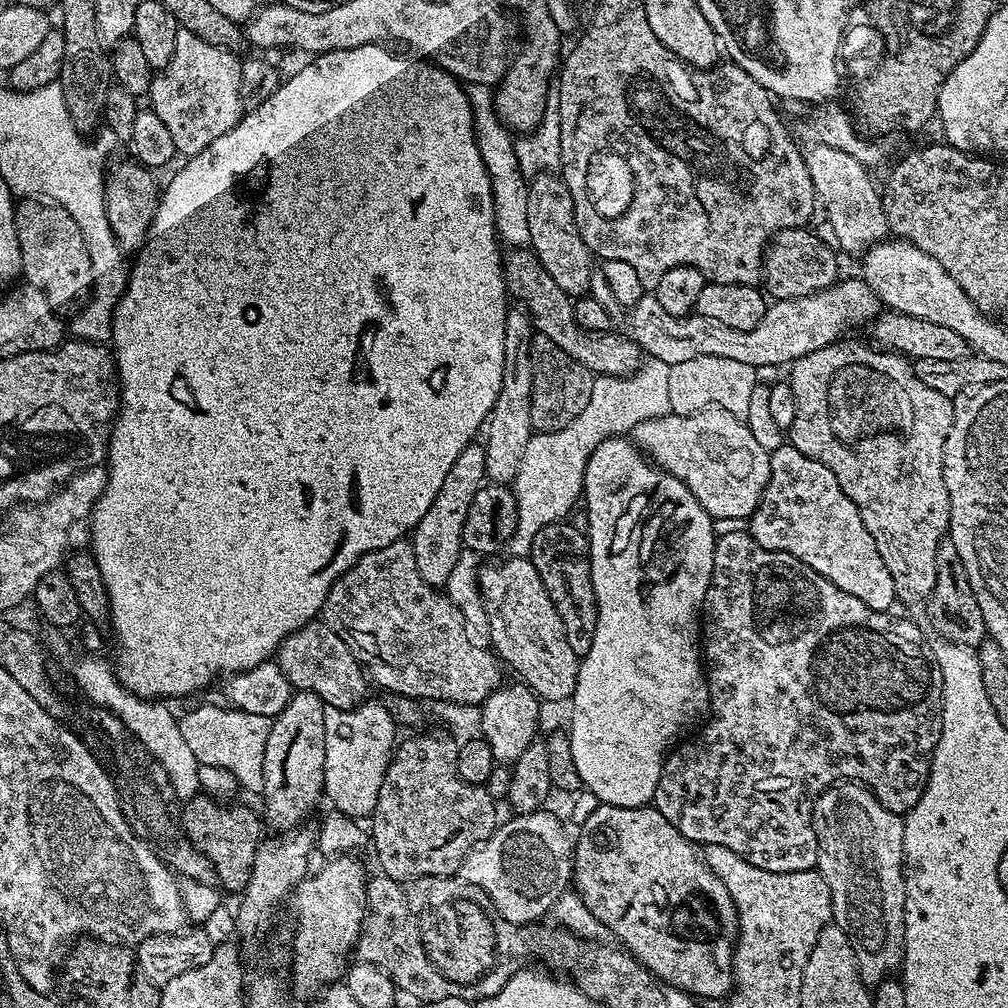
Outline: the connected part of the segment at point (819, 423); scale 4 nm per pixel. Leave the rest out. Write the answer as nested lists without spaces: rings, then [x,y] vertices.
[[[841,338],[835,344],[826,346],[822,350],[814,350],[802,358],[793,360],[790,365],[790,383],[794,392],[794,402],[797,410],[794,422],[786,429],[787,439],[799,452],[806,454],[806,458],[814,458],[838,478],[838,486],[858,506],[858,514],[862,514],[862,522],[866,522],[866,530],[870,530],[870,538],[878,546],[878,554],[882,554],[882,562],[886,562],[886,570],[890,570],[890,578],[894,578],[894,590],[901,601],[908,604],[916,604],[927,601],[934,590],[934,578],[936,577],[936,559],[938,558],[938,546],[948,536],[948,523],[950,522],[950,498],[944,481],[944,447],[946,438],[950,434],[952,425],[952,400],[947,396],[938,394],[938,390],[930,390],[922,378],[916,376],[913,361],[900,353],[885,350],[871,343],[863,344],[860,340],[847,340]]]

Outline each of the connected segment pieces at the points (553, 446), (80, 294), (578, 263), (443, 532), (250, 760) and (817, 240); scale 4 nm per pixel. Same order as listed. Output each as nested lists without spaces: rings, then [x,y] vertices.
[[[649,359],[627,376],[597,375],[592,382],[590,402],[586,402],[582,414],[551,432],[536,432],[526,442],[522,466],[518,466],[514,481],[518,522],[506,545],[512,556],[527,557],[538,530],[561,523],[567,517],[564,515],[578,504],[584,490],[586,462],[590,462],[590,454],[594,454],[597,446],[612,436],[631,433],[650,418],[669,415],[668,370],[666,362]]]
[[[24,198],[15,205],[20,271],[27,283],[46,294],[46,302],[58,314],[75,314],[92,293],[90,250],[86,250],[86,238],[82,238],[78,222],[70,218],[68,211],[55,203],[47,203],[43,204],[40,198]]]
[[[541,174],[531,177],[528,190],[527,225],[531,251],[536,253],[546,274],[562,286],[567,296],[579,298],[585,295],[591,286],[594,257],[586,242],[582,242],[582,234],[578,234],[581,221],[574,210],[574,198],[570,198],[570,190],[566,190],[566,182],[556,174]]]
[[[483,443],[467,444],[454,458],[454,466],[450,466],[438,494],[434,494],[434,502],[430,502],[430,510],[422,514],[416,527],[410,533],[410,543],[414,550],[414,562],[418,566],[418,574],[425,582],[433,586],[447,585],[450,570],[454,570],[454,562],[458,562],[464,548],[462,542],[462,525],[466,522],[466,513],[470,511],[470,502],[474,502],[474,494],[484,487],[486,474],[486,450]]]
[[[200,704],[197,708],[189,710],[185,716],[179,717],[180,729],[182,730],[182,738],[186,738],[186,746],[190,746],[190,751],[194,753],[194,758],[197,763],[209,764],[210,766],[222,767],[224,770],[228,770],[230,774],[236,779],[237,785],[241,789],[245,788],[248,792],[256,792],[256,794],[263,793],[264,790],[264,755],[266,754],[266,738],[268,737],[268,725],[270,723],[269,717],[259,716],[258,714],[246,714],[241,708],[233,708],[231,706],[223,706],[219,708],[216,704]]]
[[[807,227],[787,228],[768,241],[768,249],[764,251],[762,284],[769,297],[777,300],[802,298],[837,283],[841,273],[840,264],[832,253],[833,245],[808,231]]]

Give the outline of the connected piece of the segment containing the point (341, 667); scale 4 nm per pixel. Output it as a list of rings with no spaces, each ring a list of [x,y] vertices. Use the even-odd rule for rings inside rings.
[[[323,619],[311,620],[306,626],[294,630],[276,649],[274,663],[286,674],[293,689],[313,692],[329,708],[354,708],[365,703],[370,680],[359,660],[354,658],[350,646],[326,626]]]

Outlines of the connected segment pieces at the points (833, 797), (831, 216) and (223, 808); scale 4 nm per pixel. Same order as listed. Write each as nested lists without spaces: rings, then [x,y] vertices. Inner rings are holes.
[[[841,782],[817,795],[812,825],[818,838],[816,868],[824,879],[831,919],[850,938],[862,982],[869,986],[878,985],[904,963],[904,821],[897,813],[886,810],[886,806],[882,806],[876,795],[863,784]]]
[[[813,143],[813,148],[805,147],[803,149],[804,161],[810,170],[810,178],[814,182],[814,190],[816,191],[816,199],[822,212],[828,215],[828,224],[832,227],[832,232],[836,235],[835,243],[845,248],[848,252],[863,253],[874,244],[879,244],[881,240],[889,235],[888,215],[884,212],[884,201],[882,199],[881,189],[876,188],[876,184],[872,181],[873,174],[864,166],[858,158],[854,158],[851,154],[846,154],[845,150],[838,150],[831,146],[820,143]]]
[[[197,794],[183,801],[182,811],[179,813],[180,824],[184,828],[186,838],[210,862],[216,875],[216,884],[225,893],[243,893],[245,886],[250,882],[250,874],[254,866],[254,854],[258,850],[262,833],[262,820],[244,804],[224,803],[213,799],[207,794]]]

